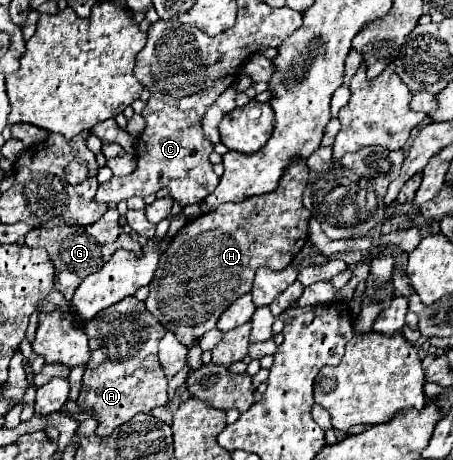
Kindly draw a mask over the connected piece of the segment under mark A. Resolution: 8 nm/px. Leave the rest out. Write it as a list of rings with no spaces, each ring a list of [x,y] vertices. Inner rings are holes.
[[[127,297],[115,303],[115,307],[107,307],[107,311],[101,311],[95,319],[85,323],[91,357],[85,367],[77,405],[83,411],[93,411],[93,417],[99,423],[95,435],[111,435],[133,415],[167,405],[167,379],[157,359],[163,331],[165,329],[147,311],[145,303],[135,297]]]

